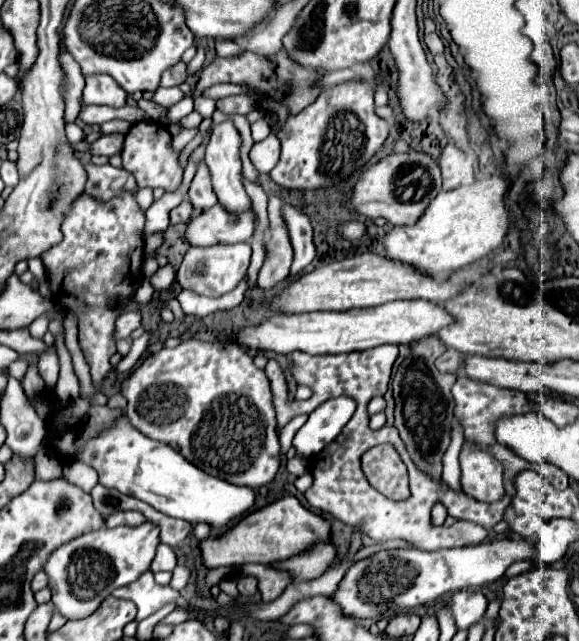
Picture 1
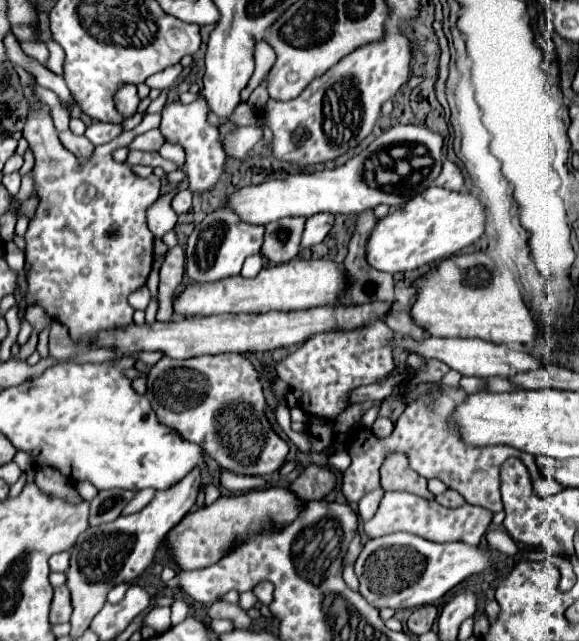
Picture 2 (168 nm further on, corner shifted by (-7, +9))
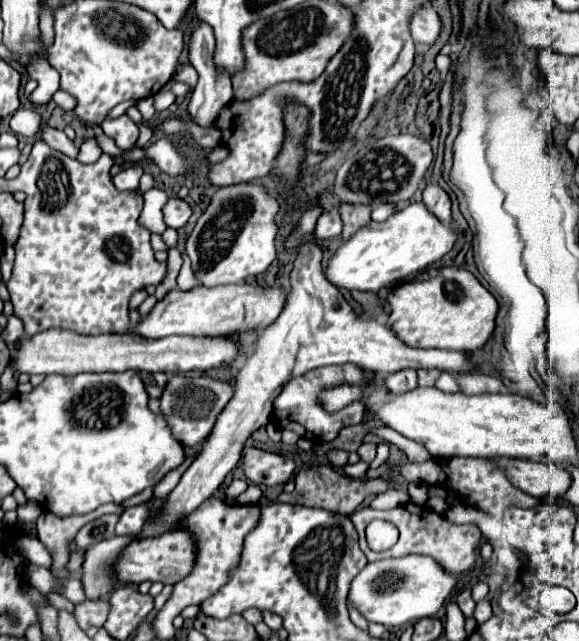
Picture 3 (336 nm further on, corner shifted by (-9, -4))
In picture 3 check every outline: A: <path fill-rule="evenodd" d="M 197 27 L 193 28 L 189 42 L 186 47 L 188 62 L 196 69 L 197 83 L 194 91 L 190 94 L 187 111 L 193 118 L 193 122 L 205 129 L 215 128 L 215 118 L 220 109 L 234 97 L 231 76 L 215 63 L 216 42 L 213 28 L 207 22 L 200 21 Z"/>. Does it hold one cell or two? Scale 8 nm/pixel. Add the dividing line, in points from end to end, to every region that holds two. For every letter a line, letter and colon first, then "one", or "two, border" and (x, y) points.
A: one

